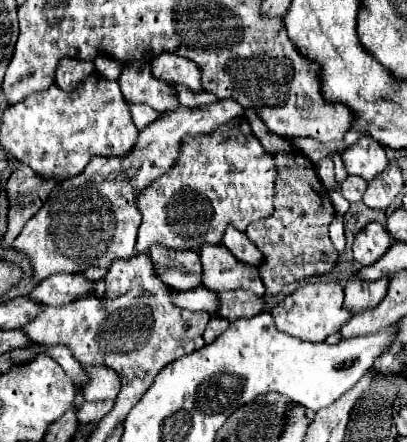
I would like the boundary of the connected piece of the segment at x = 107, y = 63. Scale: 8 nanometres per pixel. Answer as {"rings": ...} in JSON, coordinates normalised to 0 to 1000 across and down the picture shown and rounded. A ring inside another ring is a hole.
{"rings":[[[236,129],[231,147],[236,147],[236,161],[246,170],[256,170],[260,179],[290,179],[295,165],[300,165],[295,143],[280,138],[280,133],[270,133],[270,129]]]}

